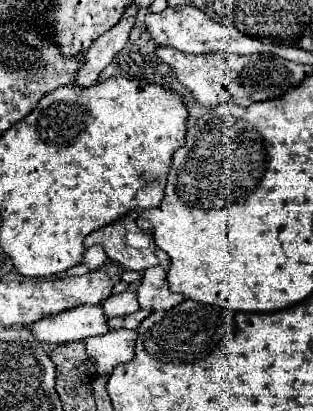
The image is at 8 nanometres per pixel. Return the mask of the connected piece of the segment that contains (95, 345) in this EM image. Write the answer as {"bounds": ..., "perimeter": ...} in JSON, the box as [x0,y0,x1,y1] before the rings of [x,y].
{"bounds":[86,329,136,377],"perimeter":[[[120,329],[108,331],[100,337],[86,339],[86,353],[96,365],[98,377],[108,377],[114,367],[128,363],[134,355],[136,345],[136,331]]]}

